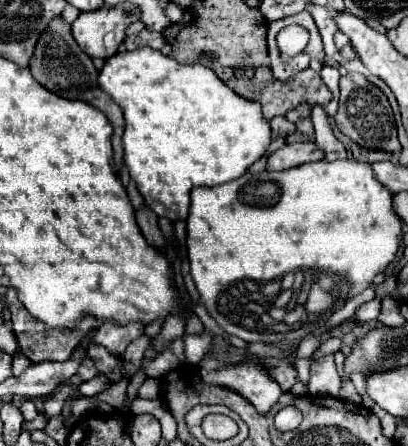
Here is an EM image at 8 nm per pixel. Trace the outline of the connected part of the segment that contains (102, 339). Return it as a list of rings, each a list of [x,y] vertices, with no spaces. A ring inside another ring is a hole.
[[[129,323],[127,327],[117,327],[117,325],[99,325],[91,337],[91,341],[95,345],[103,345],[107,347],[107,351],[115,357],[121,357],[127,349],[127,345],[137,339],[141,333],[143,333],[143,325],[139,323]]]

